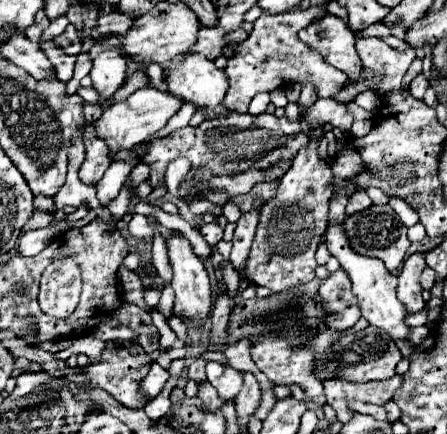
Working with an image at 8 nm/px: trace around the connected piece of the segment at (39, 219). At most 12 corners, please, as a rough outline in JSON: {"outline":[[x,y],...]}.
{"outline":[[33,211],[23,231],[43,229],[51,225],[53,213]]}

